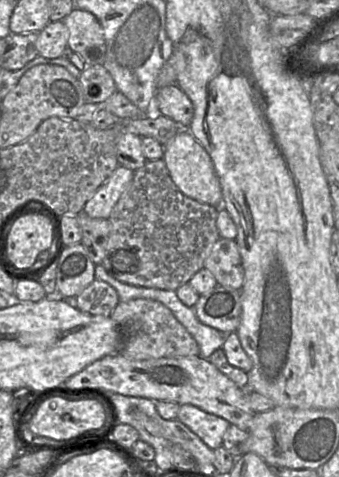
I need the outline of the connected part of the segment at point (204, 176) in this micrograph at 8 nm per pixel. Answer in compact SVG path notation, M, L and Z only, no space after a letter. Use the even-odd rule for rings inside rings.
M181 130L164 145L162 160L165 162L170 177L178 189L187 197L200 203L222 208L222 188L215 172L213 162L204 147L188 130Z

